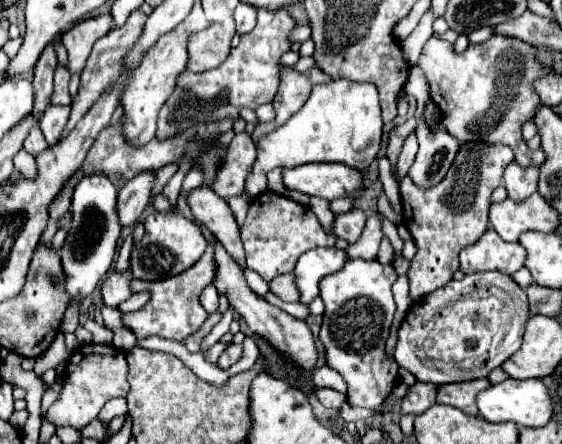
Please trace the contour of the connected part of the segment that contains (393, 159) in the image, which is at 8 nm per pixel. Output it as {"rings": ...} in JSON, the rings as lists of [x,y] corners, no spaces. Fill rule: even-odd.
{"rings":[[[409,119],[409,121],[405,121],[403,125],[399,125],[399,127],[391,129],[391,133],[389,133],[387,159],[389,159],[391,167],[393,167],[393,177],[395,177],[395,179],[399,179],[399,177],[397,177],[397,173],[395,173],[395,165],[397,165],[397,159],[399,159],[401,147],[403,147],[403,141],[405,141],[405,137],[407,137],[409,133],[413,133],[415,129],[417,129],[417,121],[415,121],[415,119]]]}

